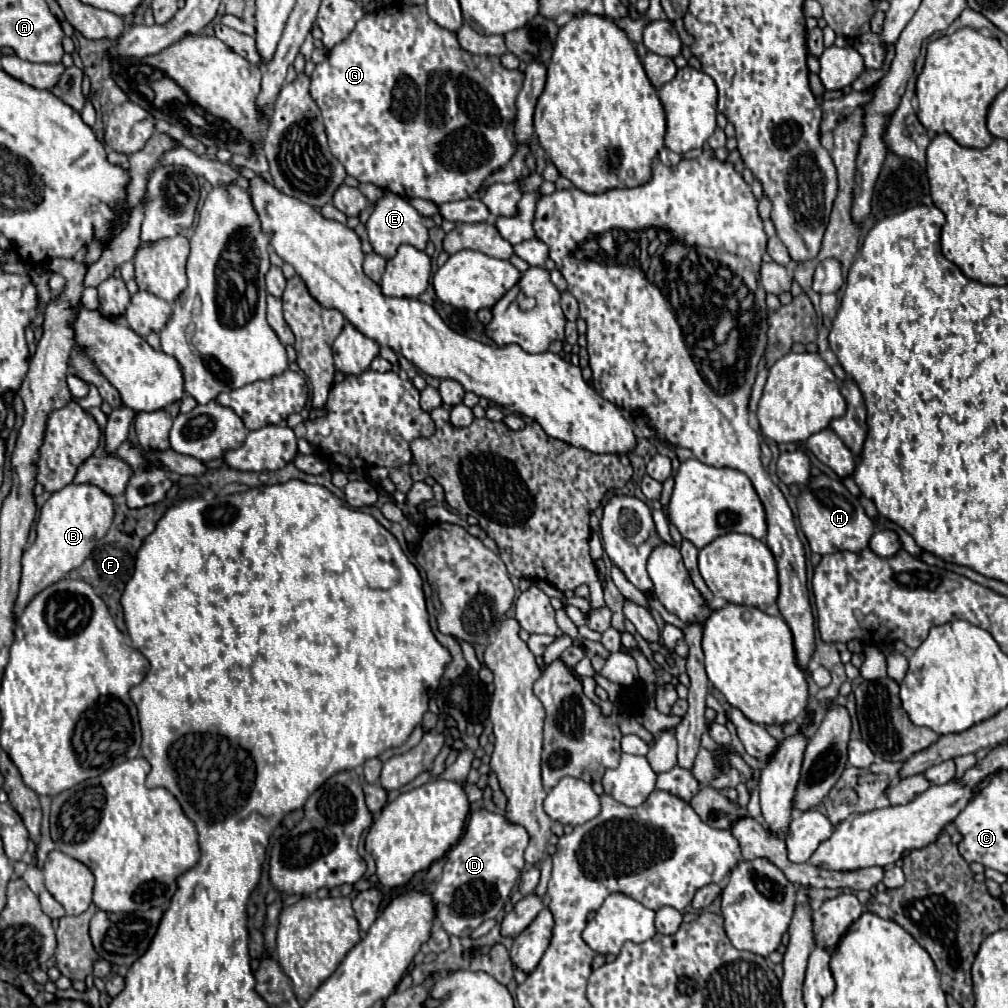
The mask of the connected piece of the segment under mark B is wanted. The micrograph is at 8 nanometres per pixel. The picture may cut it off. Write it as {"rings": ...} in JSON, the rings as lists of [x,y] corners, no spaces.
{"rings":[[[70,483],[64,489],[50,495],[40,511],[40,519],[36,523],[36,541],[22,555],[22,579],[20,593],[14,607],[16,617],[30,603],[30,599],[46,589],[48,585],[62,579],[72,569],[80,567],[84,559],[94,549],[96,541],[100,541],[112,525],[114,519],[114,501],[94,483]]]}

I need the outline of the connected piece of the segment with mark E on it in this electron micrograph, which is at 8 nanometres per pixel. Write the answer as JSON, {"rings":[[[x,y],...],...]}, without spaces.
{"rings":[[[386,191],[380,201],[376,201],[376,207],[366,221],[366,231],[368,231],[368,239],[370,239],[372,249],[378,255],[382,255],[384,259],[394,257],[396,249],[402,243],[408,243],[408,245],[412,245],[420,251],[424,251],[426,245],[428,245],[428,229],[422,223],[422,215],[406,199],[402,199],[400,195],[390,193],[390,191]]]}

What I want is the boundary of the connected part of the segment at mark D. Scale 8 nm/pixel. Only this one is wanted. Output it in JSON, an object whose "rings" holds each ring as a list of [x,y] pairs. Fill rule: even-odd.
{"rings":[[[478,809],[470,815],[466,833],[448,851],[440,879],[434,883],[430,897],[436,907],[436,919],[442,929],[454,937],[470,937],[482,921],[496,917],[516,885],[524,869],[524,849],[530,837],[518,823],[510,823],[504,815]]]}

